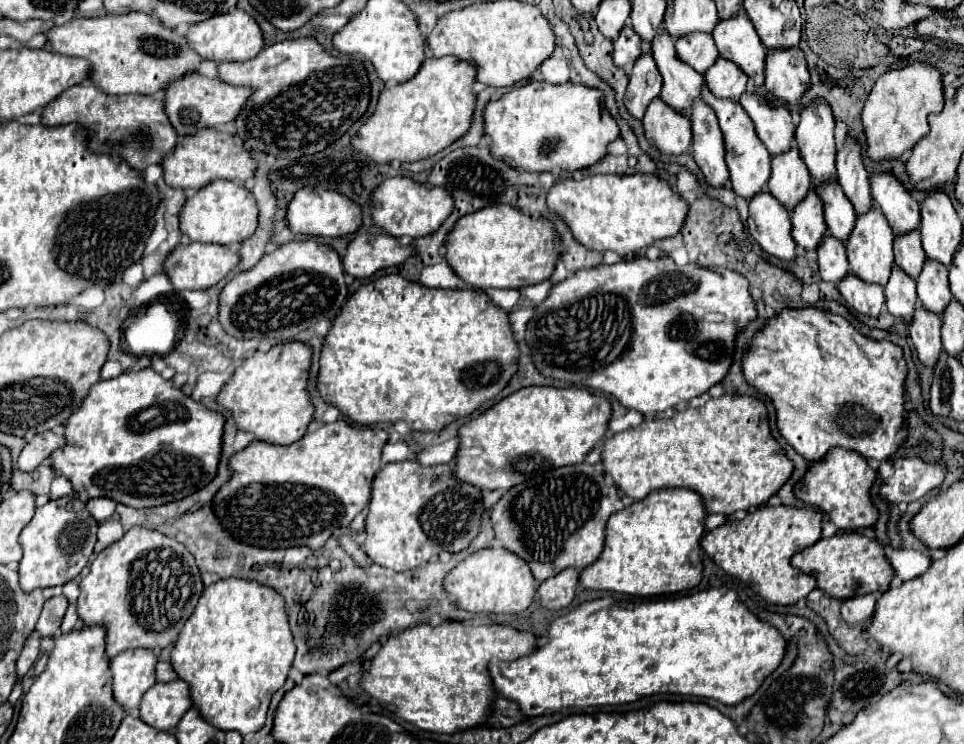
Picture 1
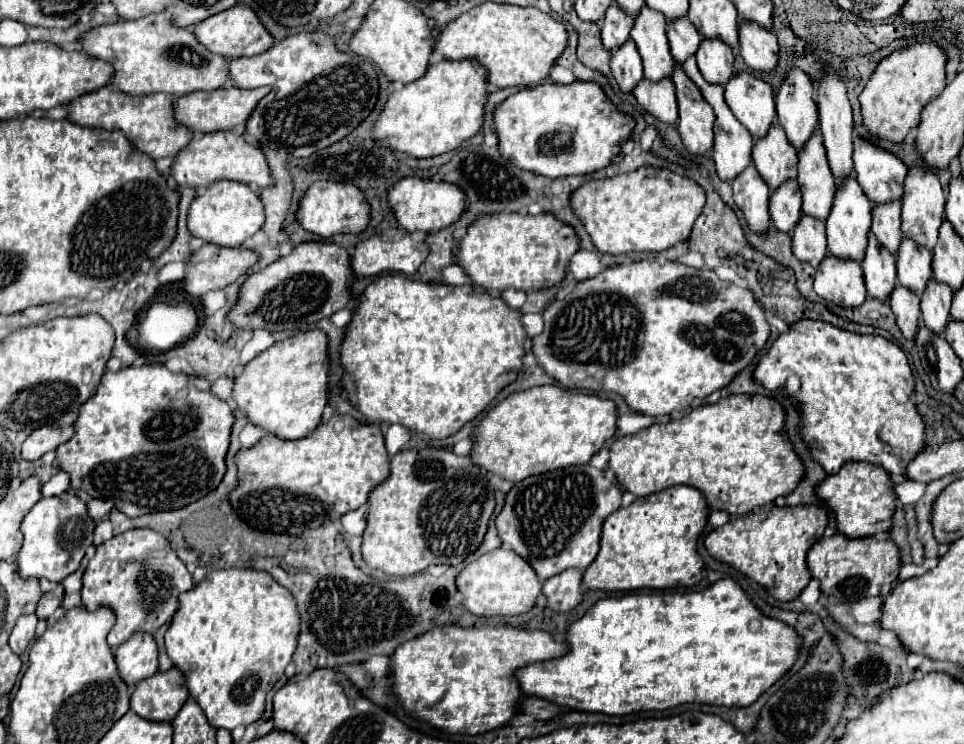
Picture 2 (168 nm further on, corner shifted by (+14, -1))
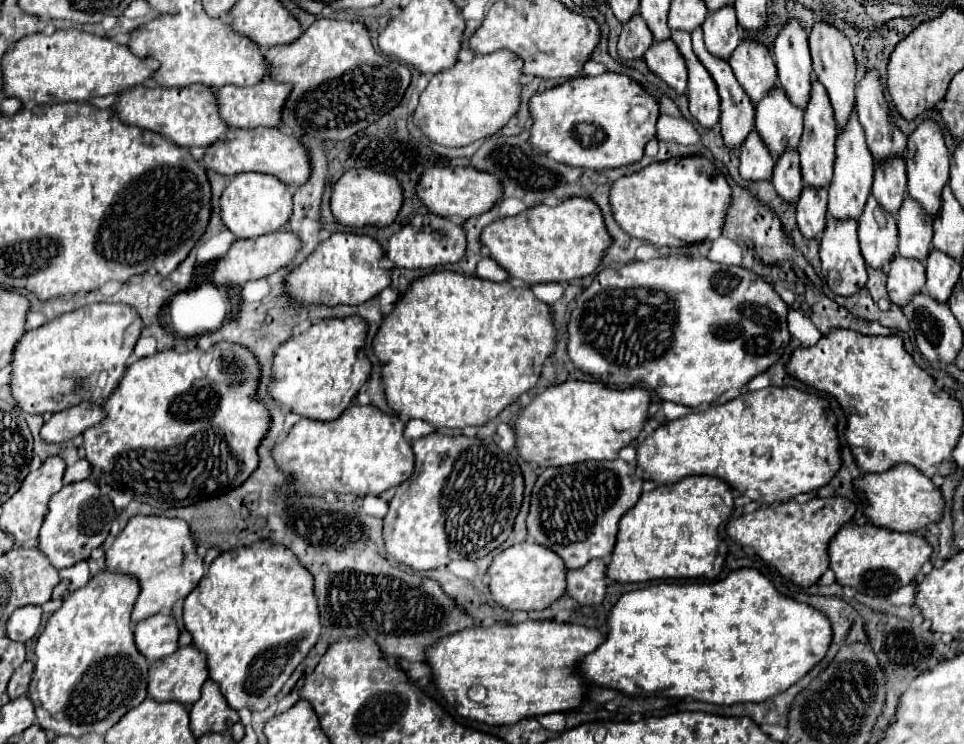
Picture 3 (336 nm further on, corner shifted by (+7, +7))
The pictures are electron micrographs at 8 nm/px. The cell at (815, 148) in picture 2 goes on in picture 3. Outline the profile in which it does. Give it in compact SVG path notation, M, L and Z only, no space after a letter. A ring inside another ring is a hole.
M813 81L811 99L805 109L805 131L799 143L799 157L801 157L801 175L805 185L809 187L829 187L833 179L833 167L835 167L835 141L837 141L837 125L833 119L833 107L829 103L829 97L825 95L825 89L821 83Z

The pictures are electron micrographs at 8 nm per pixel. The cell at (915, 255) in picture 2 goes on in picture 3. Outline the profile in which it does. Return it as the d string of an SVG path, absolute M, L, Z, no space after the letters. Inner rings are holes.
M905 197L901 213L897 215L899 227L899 255L907 259L925 261L931 253L933 239L933 221L913 199Z

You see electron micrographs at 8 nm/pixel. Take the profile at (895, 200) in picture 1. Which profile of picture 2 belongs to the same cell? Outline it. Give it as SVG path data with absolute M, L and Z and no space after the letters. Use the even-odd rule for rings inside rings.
M858 135L854 137L854 171L872 203L886 203L902 197L902 183L908 173L904 161Z

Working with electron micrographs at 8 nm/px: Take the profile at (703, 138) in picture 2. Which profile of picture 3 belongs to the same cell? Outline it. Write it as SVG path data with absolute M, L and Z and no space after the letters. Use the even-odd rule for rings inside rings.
M673 31L671 39L687 63L689 111L699 121L699 125L703 129L713 129L713 127L717 127L719 115L721 115L721 99L717 93L717 85L711 79L711 75L707 73L707 69L695 57L695 53L691 49L691 35L685 35L681 31Z

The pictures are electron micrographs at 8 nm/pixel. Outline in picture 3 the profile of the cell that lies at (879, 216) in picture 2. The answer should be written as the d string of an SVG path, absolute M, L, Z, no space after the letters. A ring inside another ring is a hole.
M891 159L875 167L873 181L873 197L879 207L883 207L889 215L897 215L907 193L907 173L903 159Z

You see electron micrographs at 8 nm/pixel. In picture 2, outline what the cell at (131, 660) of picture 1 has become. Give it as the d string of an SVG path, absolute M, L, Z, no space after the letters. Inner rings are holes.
M134 633L116 649L116 663L128 687L158 671L158 645L150 633Z

